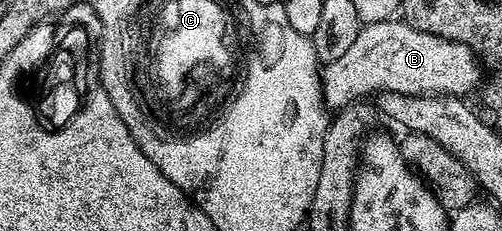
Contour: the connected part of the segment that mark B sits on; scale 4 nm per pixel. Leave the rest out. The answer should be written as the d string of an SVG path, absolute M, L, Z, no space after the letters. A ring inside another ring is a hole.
M394 18L391 20L384 20L383 22L375 22L374 24L367 24L362 26L352 46L349 47L347 51L345 51L339 58L335 58L335 62L324 65L324 67L320 69L321 97L325 99L326 109L329 110L340 110L346 108L348 104L360 101L362 98L372 97L374 94L382 91L382 89L387 92L407 94L408 96L459 96L465 98L468 97L468 92L473 92L476 90L477 83L479 83L478 88L482 83L480 67L482 68L482 65L479 63L479 57L477 53L473 51L473 49L468 48L467 46L463 46L454 40L444 40L443 38L439 38L433 34L420 32L419 30L412 28L409 24L406 24L404 19Z

